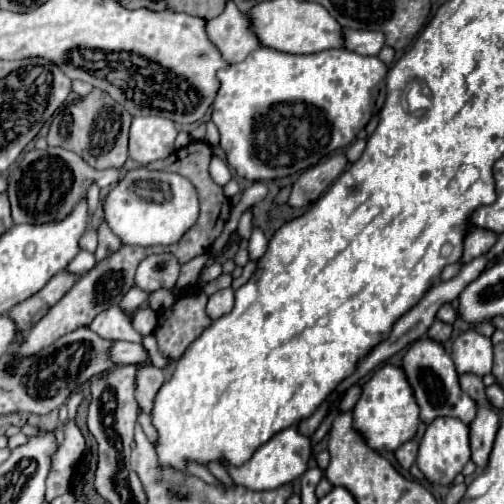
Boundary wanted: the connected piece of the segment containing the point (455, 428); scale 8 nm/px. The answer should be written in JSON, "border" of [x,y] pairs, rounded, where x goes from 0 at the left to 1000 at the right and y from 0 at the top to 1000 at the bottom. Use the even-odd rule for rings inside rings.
{"border":[[[867,829],[863,837],[855,837],[847,845],[847,853],[839,861],[839,873],[831,881],[831,897],[827,897],[823,917],[855,960],[887,964],[919,933],[919,925],[931,917],[931,909],[935,909],[931,845],[911,837],[907,829]]]}

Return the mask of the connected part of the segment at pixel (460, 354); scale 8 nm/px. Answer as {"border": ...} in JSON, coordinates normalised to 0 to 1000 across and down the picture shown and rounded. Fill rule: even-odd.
{"border":[[[927,655],[903,671],[895,710],[903,718],[907,742],[942,742],[958,750],[962,742],[974,738],[978,722],[974,671],[942,655]]]}

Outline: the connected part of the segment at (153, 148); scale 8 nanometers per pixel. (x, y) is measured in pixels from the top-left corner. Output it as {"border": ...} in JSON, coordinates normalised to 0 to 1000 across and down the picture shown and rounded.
{"border":[[[268,230],[256,262],[256,313],[276,321],[276,325],[296,325],[308,317],[323,317],[335,306],[347,302],[347,270],[351,254],[335,234],[315,234],[315,230]]]}

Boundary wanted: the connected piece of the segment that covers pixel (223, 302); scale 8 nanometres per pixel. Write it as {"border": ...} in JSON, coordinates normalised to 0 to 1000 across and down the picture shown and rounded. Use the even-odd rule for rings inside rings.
{"border":[[[446,571],[446,575],[435,575],[423,587],[415,587],[407,619],[419,635],[427,635],[427,631],[438,631],[442,623],[450,623],[450,615],[458,615],[458,607],[462,607],[462,571]]]}

